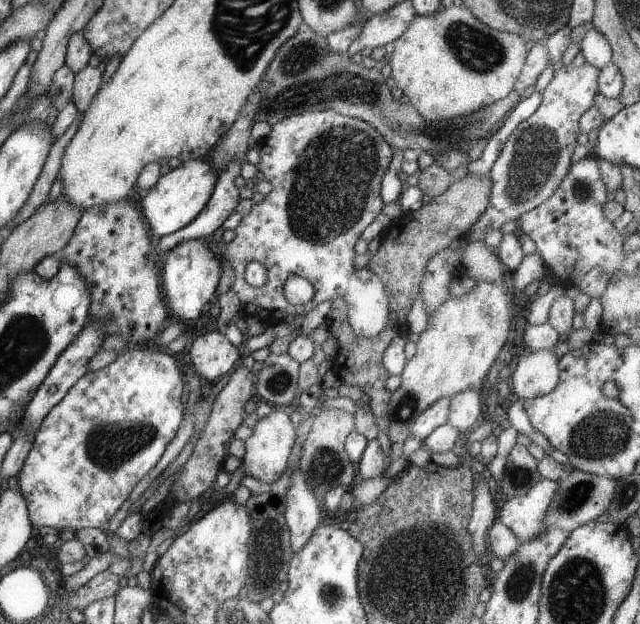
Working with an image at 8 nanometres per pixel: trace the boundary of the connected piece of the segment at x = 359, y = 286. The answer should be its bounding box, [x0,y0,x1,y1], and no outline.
[205,109,391,338]

